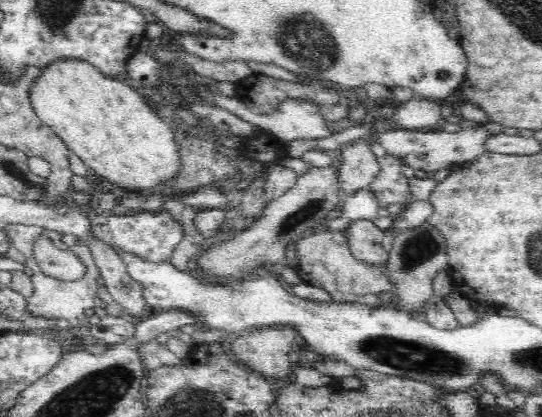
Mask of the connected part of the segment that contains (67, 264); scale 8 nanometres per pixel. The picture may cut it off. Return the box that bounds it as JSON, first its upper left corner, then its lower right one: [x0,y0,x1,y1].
[33,237,85,281]

